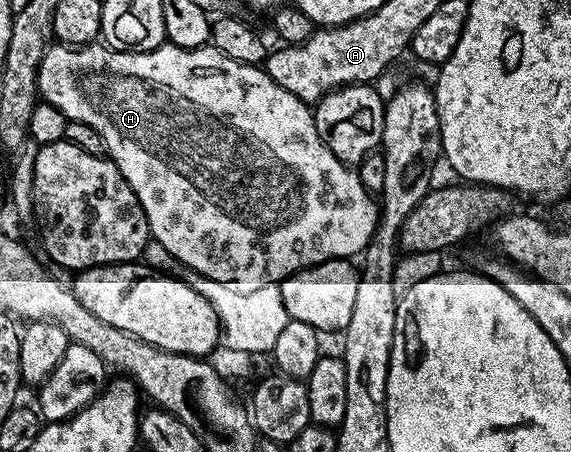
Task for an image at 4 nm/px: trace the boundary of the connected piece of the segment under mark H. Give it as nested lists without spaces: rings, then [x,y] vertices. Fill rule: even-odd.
[[[53,43],[43,55],[43,63],[39,63],[37,91],[40,100],[51,103],[51,107],[59,107],[59,111],[63,111],[69,120],[87,123],[87,127],[95,127],[95,131],[99,131],[105,153],[117,164],[123,179],[127,179],[147,215],[152,240],[161,243],[177,262],[219,283],[225,283],[237,292],[256,291],[265,285],[280,283],[286,277],[324,261],[353,259],[356,253],[357,256],[364,254],[377,229],[379,205],[374,194],[363,187],[356,168],[344,165],[338,157],[331,155],[323,139],[319,139],[313,109],[295,99],[291,91],[283,91],[283,87],[279,87],[279,83],[275,83],[264,68],[235,63],[235,59],[227,59],[227,55],[218,49],[184,49],[166,43],[150,53],[121,53],[104,43],[80,47]]]

